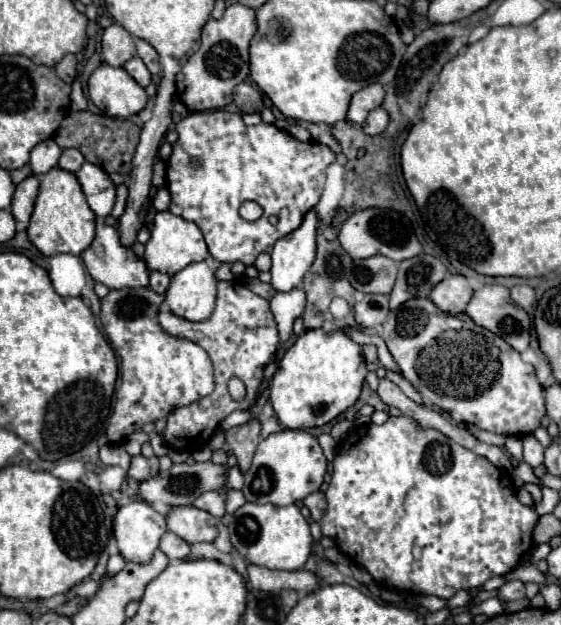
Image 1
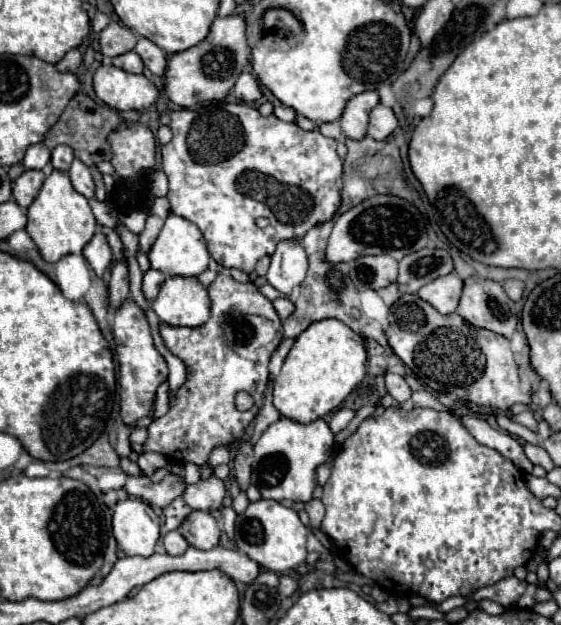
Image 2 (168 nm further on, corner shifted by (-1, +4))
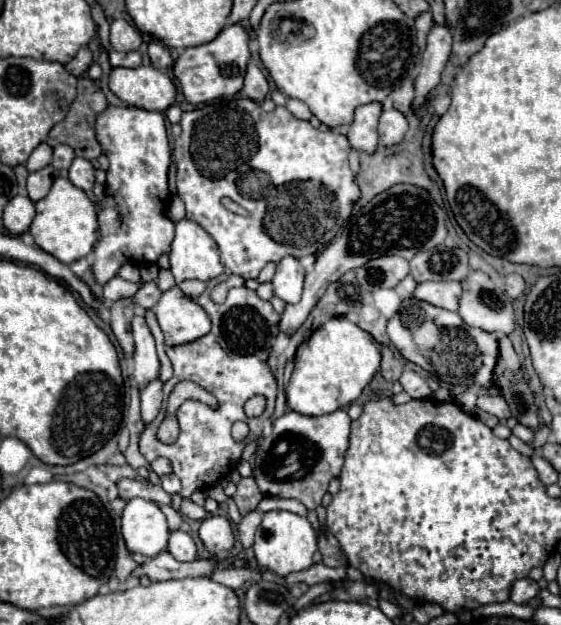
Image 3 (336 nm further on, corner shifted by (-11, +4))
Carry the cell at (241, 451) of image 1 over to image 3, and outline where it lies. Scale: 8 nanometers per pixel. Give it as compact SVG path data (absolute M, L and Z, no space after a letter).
M243 477L237 483L237 493L233 495L241 515L247 515L251 509L255 509L259 505L259 501L263 499L263 493L259 493L259 487L255 485L253 477Z

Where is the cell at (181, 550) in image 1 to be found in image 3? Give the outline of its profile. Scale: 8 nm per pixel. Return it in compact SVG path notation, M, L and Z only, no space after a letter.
M171 531L167 551L169 551L177 561L193 561L193 559L197 557L195 541L193 541L191 535L185 533L185 531Z

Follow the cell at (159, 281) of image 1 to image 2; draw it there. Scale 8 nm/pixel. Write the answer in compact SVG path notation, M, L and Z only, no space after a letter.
M149 269L145 275L143 275L143 295L147 301L153 301L153 297L157 297L159 289L161 289L161 283L165 281L165 275L163 273L157 273L155 269Z

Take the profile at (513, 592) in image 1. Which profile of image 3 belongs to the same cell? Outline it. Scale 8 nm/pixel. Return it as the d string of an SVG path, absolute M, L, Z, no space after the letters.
M519 579L519 581L515 581L513 583L513 587L511 587L511 601L513 603L519 603L519 605L523 605L523 603L527 603L529 599L533 599L535 595L539 593L539 585L533 581L533 579Z

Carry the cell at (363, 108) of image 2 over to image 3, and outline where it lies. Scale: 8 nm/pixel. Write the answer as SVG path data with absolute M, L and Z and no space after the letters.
M377 101L359 105L359 109L355 109L355 119L347 133L347 139L353 149L365 151L365 153L375 151L377 141L379 141L379 135L377 135L379 115L381 115L381 103Z

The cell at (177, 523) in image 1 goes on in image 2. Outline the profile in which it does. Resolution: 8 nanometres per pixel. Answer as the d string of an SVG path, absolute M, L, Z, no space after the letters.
M193 511L181 529L189 545L197 549L213 549L219 543L219 525L207 511Z

